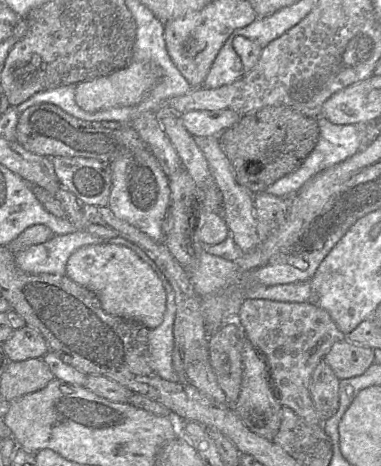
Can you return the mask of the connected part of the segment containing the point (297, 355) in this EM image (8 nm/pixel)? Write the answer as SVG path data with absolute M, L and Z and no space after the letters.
M246 299L236 321L247 339L263 355L275 397L309 424L322 424L310 394L311 375L334 343L346 339L329 313L309 302Z

